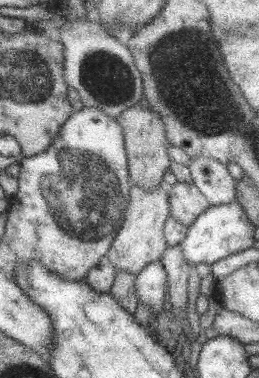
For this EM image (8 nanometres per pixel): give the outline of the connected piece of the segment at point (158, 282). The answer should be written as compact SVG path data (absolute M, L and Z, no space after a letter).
M160 260L149 262L143 271L136 275L137 295L149 307L151 319L161 312L167 292L167 278Z

